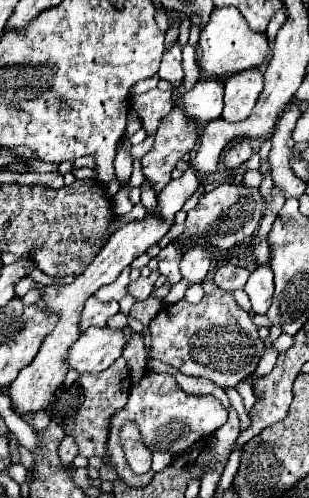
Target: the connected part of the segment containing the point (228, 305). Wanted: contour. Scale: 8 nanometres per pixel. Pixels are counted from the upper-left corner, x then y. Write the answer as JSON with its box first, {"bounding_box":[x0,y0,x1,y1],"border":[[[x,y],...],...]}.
{"bounding_box":[150,289,264,387],"border":[[[218,289],[212,295],[204,295],[198,305],[178,301],[166,305],[150,323],[152,335],[152,357],[160,359],[184,375],[206,377],[220,387],[236,387],[238,381],[252,375],[264,343],[258,337],[256,325],[248,311],[244,311],[232,293]]]}

